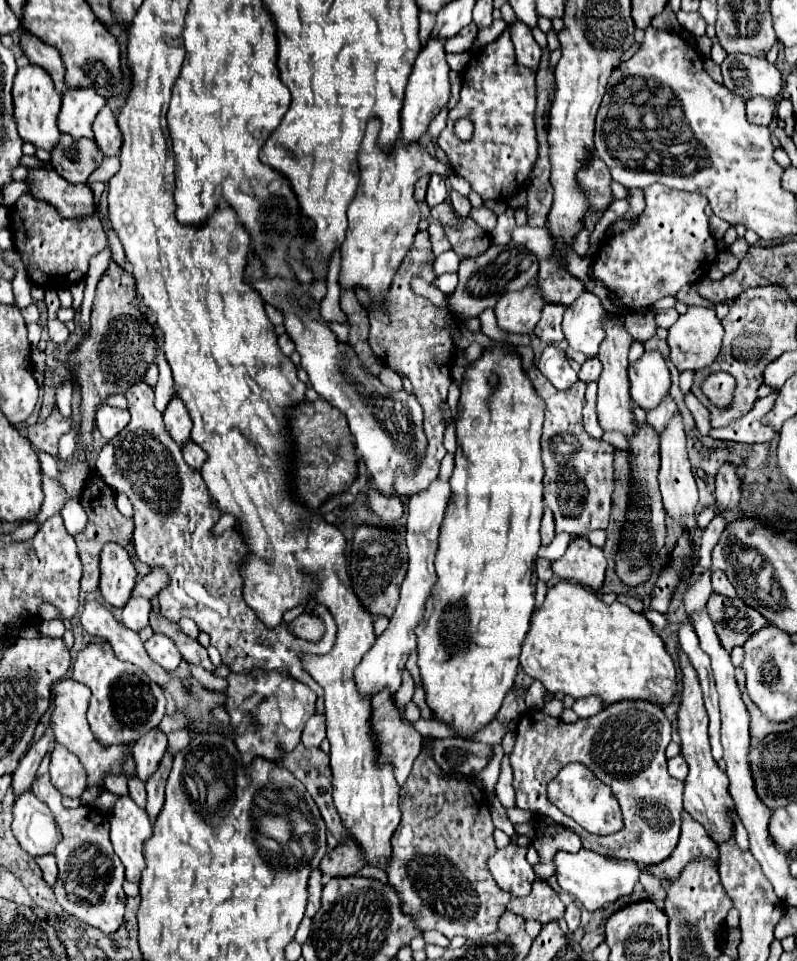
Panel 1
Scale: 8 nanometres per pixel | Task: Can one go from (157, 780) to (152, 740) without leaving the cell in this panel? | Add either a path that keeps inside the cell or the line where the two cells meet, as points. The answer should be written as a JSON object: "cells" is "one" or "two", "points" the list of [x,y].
{"cells":"two","points":[[145,782],[147,782],[147,779],[157,770],[157,767],[160,766],[160,762],[162,761],[163,755],[165,754],[166,748],[168,748]]}

